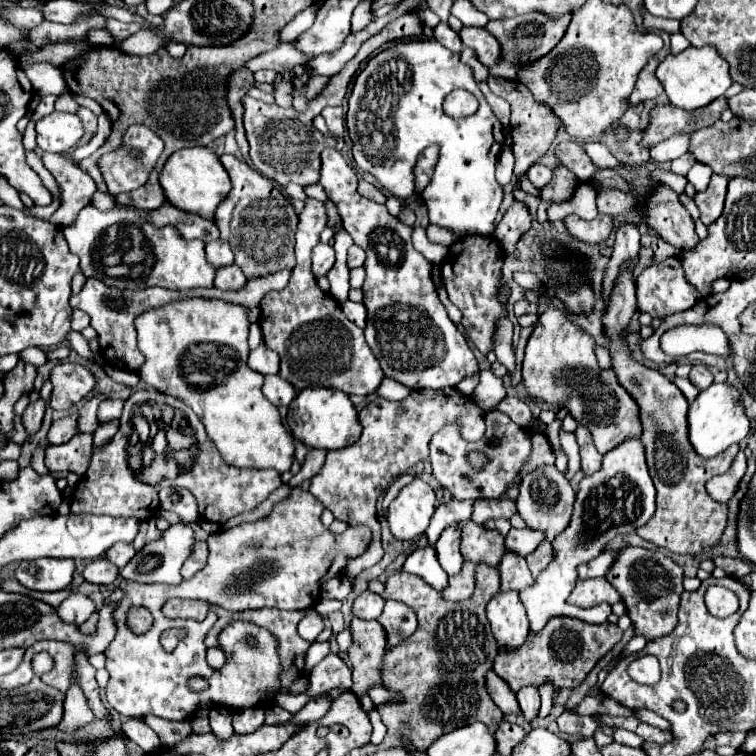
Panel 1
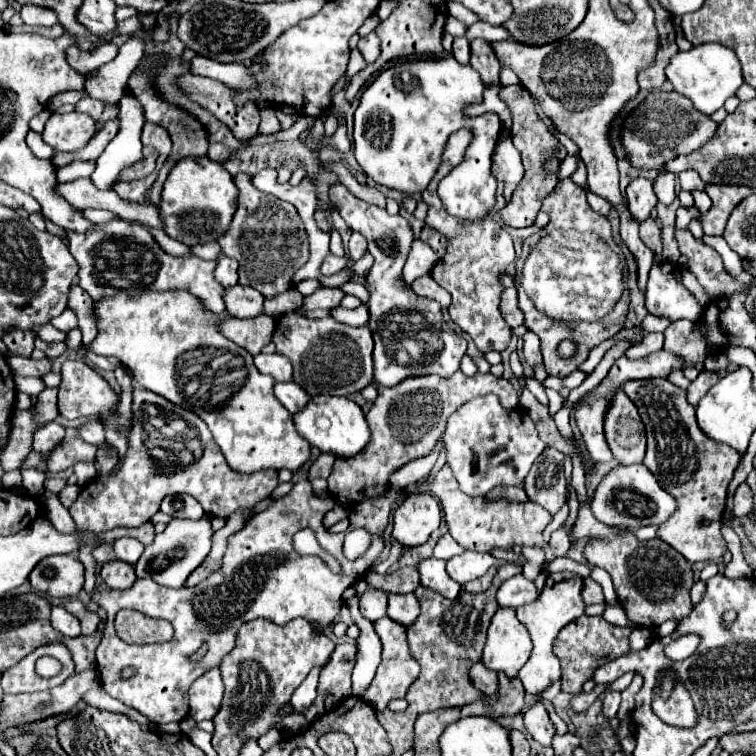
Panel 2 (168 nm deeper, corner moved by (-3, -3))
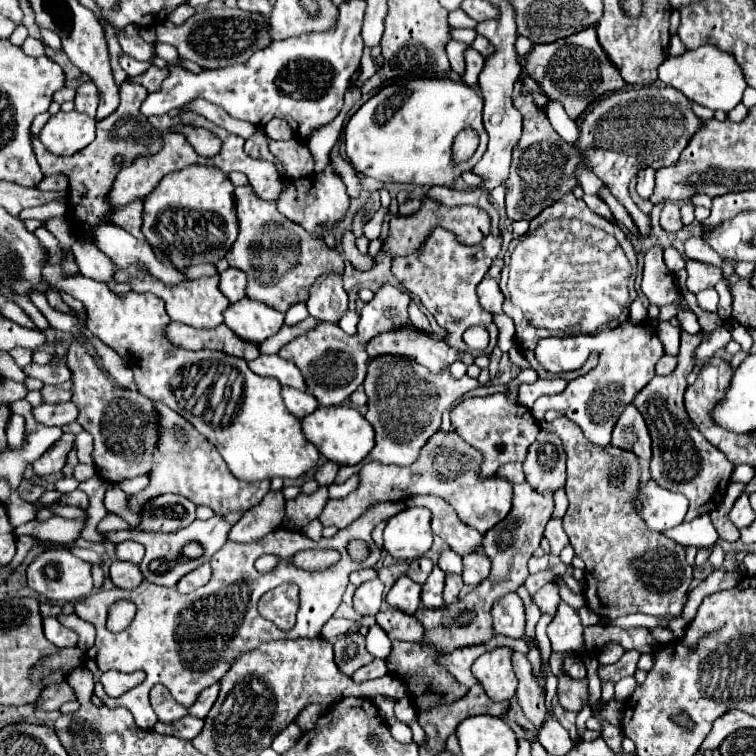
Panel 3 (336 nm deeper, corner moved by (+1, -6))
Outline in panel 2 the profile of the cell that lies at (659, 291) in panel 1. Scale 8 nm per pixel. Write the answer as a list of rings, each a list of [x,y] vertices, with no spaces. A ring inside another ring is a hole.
[[[656,262],[652,266],[646,286],[646,308],[650,314],[666,316],[670,320],[686,318],[696,322],[704,314],[704,308],[684,288],[680,268],[670,262]]]

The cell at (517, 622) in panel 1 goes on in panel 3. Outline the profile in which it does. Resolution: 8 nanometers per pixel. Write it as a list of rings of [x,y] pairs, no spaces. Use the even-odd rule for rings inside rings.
[[[498,647],[494,651],[480,655],[472,665],[474,677],[484,685],[486,693],[494,701],[512,699],[516,693],[518,679],[514,673],[512,655],[512,647]]]

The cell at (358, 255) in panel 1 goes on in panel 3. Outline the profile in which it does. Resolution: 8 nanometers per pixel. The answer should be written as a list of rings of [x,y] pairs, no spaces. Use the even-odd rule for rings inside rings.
[[[380,207],[380,209],[376,211],[376,215],[364,225],[364,237],[366,237],[368,241],[374,241],[374,239],[380,237],[380,227],[382,227],[382,221],[384,221],[384,217],[386,217],[386,211],[388,211],[388,209]]]

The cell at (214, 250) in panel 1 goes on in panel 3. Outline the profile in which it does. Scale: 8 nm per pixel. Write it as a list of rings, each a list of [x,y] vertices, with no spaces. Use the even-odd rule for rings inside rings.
[[[228,267],[226,271],[220,273],[220,291],[230,299],[230,303],[240,301],[242,297],[246,297],[246,275],[238,269]]]

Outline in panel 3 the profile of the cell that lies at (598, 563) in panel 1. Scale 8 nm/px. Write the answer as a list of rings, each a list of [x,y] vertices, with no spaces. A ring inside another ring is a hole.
[[[414,495],[406,501],[406,505],[428,507],[432,511],[432,531],[440,539],[444,539],[450,545],[450,549],[456,551],[458,555],[464,557],[482,551],[482,535],[476,529],[464,525],[444,499],[432,495]]]

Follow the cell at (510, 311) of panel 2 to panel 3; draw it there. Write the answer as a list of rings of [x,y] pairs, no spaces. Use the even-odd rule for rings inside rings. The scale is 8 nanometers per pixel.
[[[486,277],[480,285],[478,285],[478,299],[482,303],[482,307],[494,315],[502,315],[502,305],[504,305],[504,295],[498,287],[498,281],[492,277]]]

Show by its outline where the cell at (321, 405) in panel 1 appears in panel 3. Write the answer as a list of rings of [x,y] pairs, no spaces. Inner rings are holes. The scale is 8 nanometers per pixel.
[[[318,407],[314,413],[302,419],[304,437],[316,445],[316,449],[328,459],[338,465],[356,465],[360,463],[370,449],[374,447],[374,429],[372,425],[352,407]]]

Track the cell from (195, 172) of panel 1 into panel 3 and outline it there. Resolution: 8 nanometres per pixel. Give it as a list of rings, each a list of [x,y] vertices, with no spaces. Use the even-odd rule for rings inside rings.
[[[192,165],[166,175],[144,201],[142,233],[152,247],[168,255],[176,267],[216,263],[232,247],[238,235],[234,211],[234,185],[218,167]]]

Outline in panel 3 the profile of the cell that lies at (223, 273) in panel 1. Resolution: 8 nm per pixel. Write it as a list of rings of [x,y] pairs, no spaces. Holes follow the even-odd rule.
[[[244,297],[240,303],[232,303],[224,311],[224,323],[244,341],[262,343],[264,339],[276,335],[284,325],[282,311],[270,311],[264,303],[254,303]]]

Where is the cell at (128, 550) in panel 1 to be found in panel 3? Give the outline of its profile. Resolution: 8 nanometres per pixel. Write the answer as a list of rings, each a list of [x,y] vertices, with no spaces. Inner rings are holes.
[[[122,541],[116,545],[116,557],[120,561],[130,561],[130,563],[140,563],[144,557],[144,547],[136,541]]]

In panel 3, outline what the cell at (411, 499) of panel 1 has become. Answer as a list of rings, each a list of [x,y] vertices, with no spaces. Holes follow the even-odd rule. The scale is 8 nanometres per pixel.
[[[410,507],[394,515],[384,529],[384,549],[396,559],[422,557],[432,545],[432,513],[426,507]]]

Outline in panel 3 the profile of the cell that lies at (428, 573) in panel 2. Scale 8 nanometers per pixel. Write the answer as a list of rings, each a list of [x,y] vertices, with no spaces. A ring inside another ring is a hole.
[[[434,567],[428,581],[422,587],[422,603],[426,607],[442,607],[444,605],[444,571],[440,567]]]

